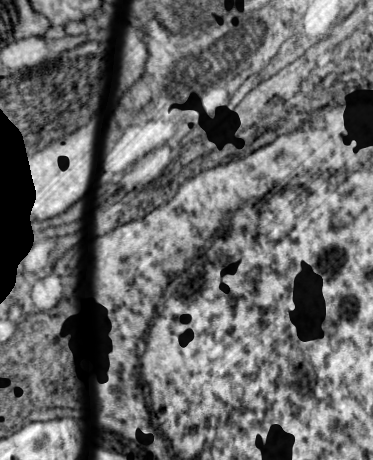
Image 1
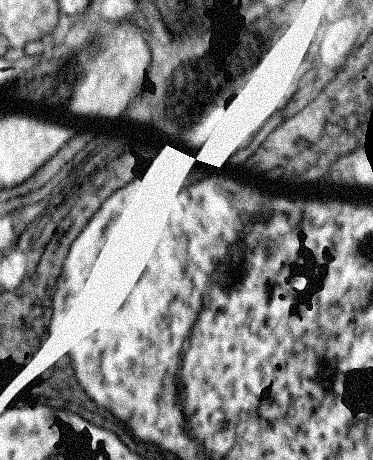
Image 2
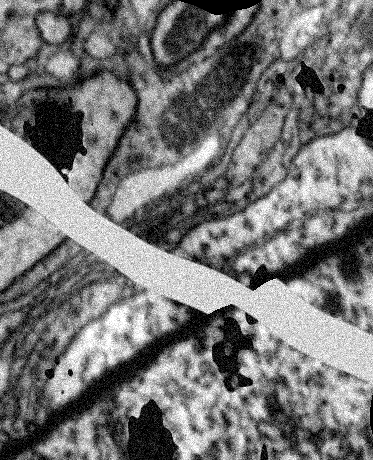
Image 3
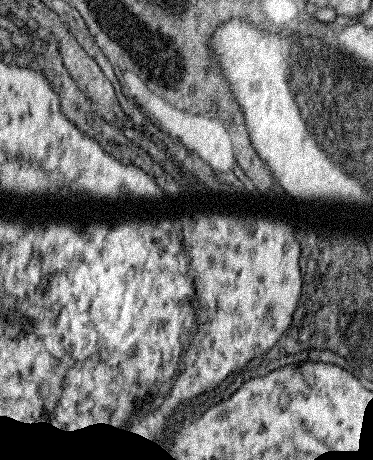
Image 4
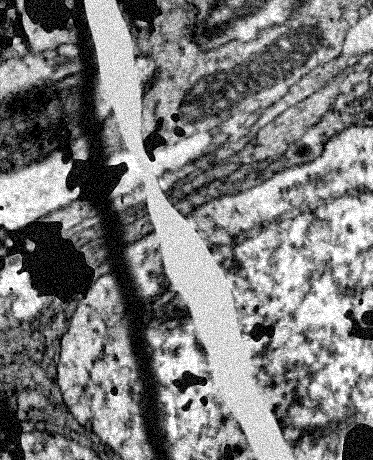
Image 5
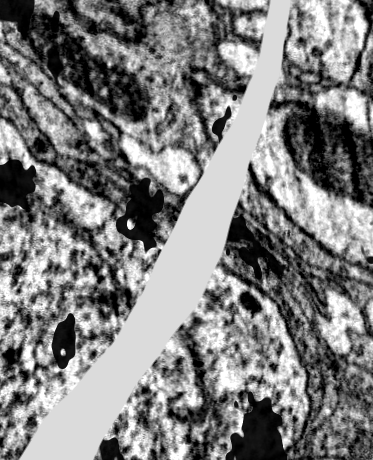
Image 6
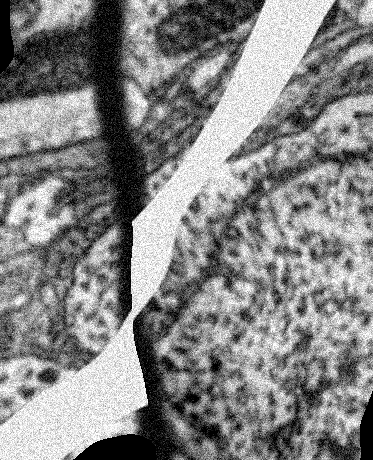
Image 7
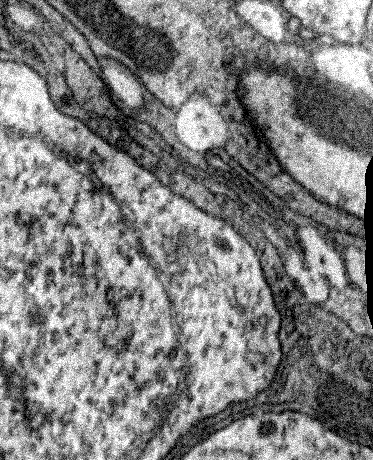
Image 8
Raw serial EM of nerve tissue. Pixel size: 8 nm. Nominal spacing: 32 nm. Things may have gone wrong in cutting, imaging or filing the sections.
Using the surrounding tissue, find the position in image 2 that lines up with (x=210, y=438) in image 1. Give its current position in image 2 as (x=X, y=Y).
(x=240, y=433)

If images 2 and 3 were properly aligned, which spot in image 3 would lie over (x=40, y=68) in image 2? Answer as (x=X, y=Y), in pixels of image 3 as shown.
(x=27, y=92)

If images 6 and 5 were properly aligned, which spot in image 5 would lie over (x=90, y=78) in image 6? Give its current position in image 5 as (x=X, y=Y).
(x=245, y=82)

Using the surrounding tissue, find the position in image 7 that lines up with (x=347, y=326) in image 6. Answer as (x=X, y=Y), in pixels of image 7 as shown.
(x=25, y=218)

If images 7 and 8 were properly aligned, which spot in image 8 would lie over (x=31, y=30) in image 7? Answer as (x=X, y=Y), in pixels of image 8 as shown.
(x=372, y=88)

